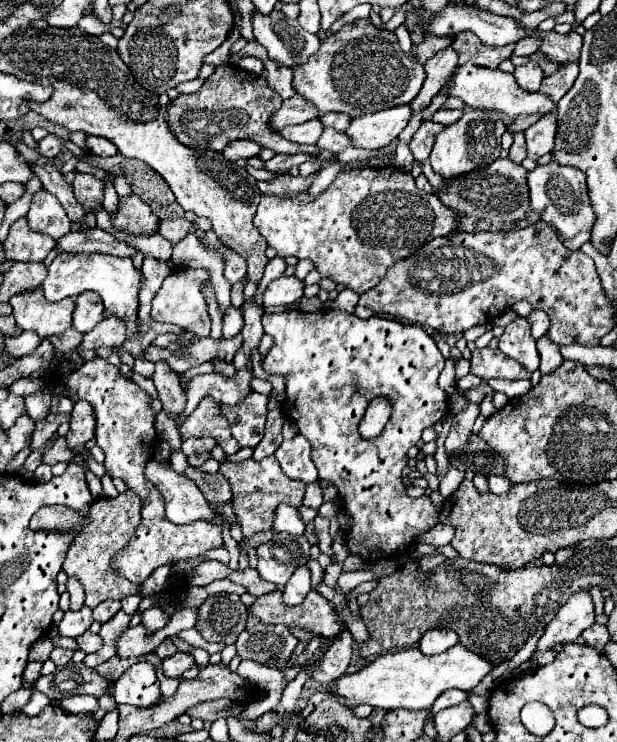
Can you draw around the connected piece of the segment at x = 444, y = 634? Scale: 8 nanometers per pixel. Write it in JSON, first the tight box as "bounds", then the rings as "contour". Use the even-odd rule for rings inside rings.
{"bounds":[420,628,458,656],"contour":[[[434,628],[434,630],[428,630],[428,632],[422,636],[422,640],[420,640],[420,650],[422,650],[426,656],[434,656],[434,654],[440,654],[440,652],[452,648],[454,644],[458,644],[456,632],[444,630],[444,628]]]}

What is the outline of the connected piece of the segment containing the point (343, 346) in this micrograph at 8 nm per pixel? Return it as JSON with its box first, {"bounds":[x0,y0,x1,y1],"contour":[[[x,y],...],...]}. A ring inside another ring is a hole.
{"bounds":[262,310,448,562],"contour":[[[290,310],[282,314],[264,314],[262,324],[264,332],[274,338],[274,344],[264,358],[264,370],[268,374],[280,374],[286,380],[286,400],[282,410],[312,444],[312,462],[318,468],[320,480],[332,482],[338,488],[342,508],[352,518],[350,528],[344,532],[348,552],[360,556],[364,562],[376,562],[380,558],[390,558],[400,550],[408,550],[418,542],[418,536],[440,522],[440,512],[430,498],[410,498],[402,482],[408,450],[420,440],[422,430],[432,428],[448,414],[448,396],[438,386],[438,376],[446,360],[434,338],[420,326],[400,324],[382,316],[362,320],[342,310],[318,310],[312,314]],[[374,396],[388,396],[394,410],[382,434],[364,440],[358,432],[358,424],[364,416],[364,408]]]}

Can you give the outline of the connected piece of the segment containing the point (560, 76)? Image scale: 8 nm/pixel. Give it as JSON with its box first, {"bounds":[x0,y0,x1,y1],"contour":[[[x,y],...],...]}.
{"bounds":[540,64,578,102],"contour":[[[578,64],[570,66],[560,66],[560,70],[552,76],[545,77],[540,86],[540,92],[552,98],[552,102],[560,102],[560,98],[572,88],[578,76]]]}

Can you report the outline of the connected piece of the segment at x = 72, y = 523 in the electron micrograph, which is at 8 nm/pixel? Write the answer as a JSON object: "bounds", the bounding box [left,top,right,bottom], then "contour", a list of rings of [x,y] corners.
{"bounds":[30,490,142,608],"contour":[[[126,490],[118,494],[116,498],[96,498],[88,506],[88,514],[82,516],[78,510],[70,510],[68,506],[42,506],[30,520],[32,530],[44,530],[44,532],[68,532],[78,530],[74,534],[74,542],[68,548],[66,560],[62,564],[62,570],[68,576],[76,576],[86,592],[86,606],[96,608],[100,602],[112,598],[112,600],[124,600],[126,596],[140,594],[140,584],[128,582],[124,576],[120,576],[114,566],[112,558],[124,550],[130,542],[130,536],[136,532],[136,526],[140,524],[140,508],[142,502],[136,498],[132,490]]]}

